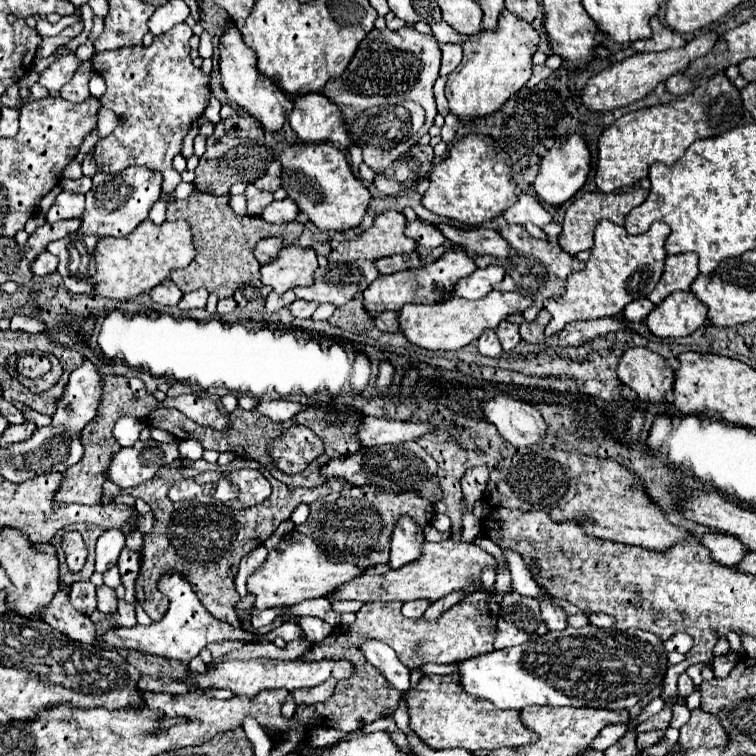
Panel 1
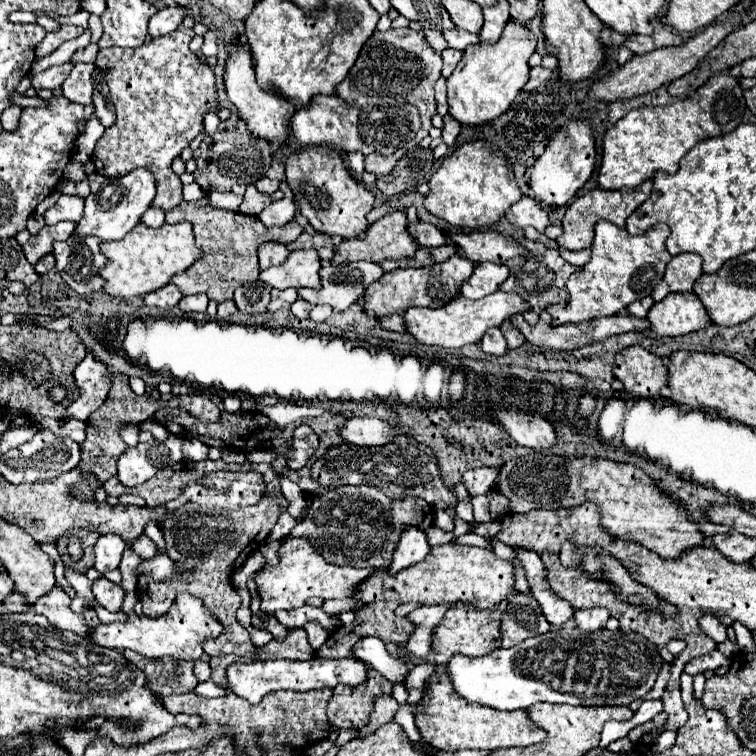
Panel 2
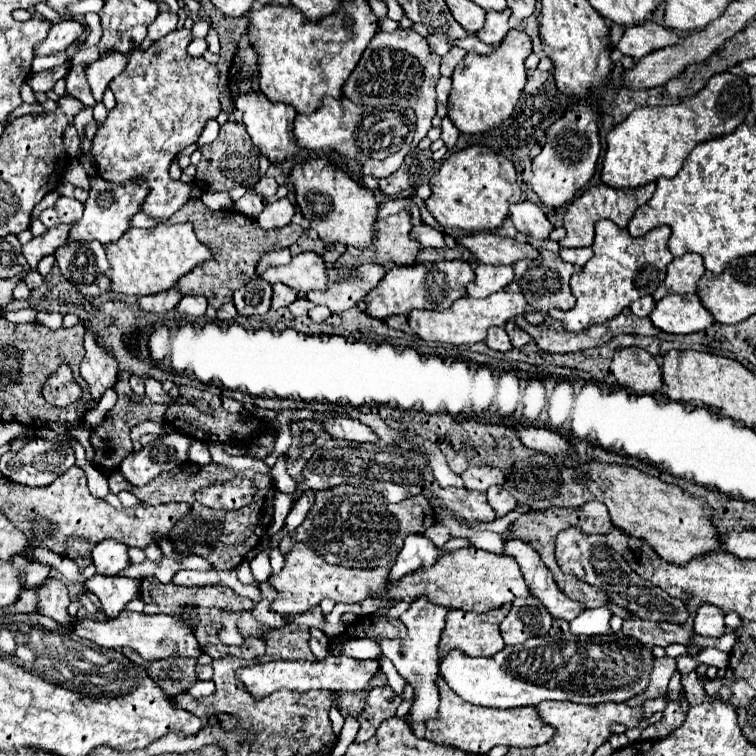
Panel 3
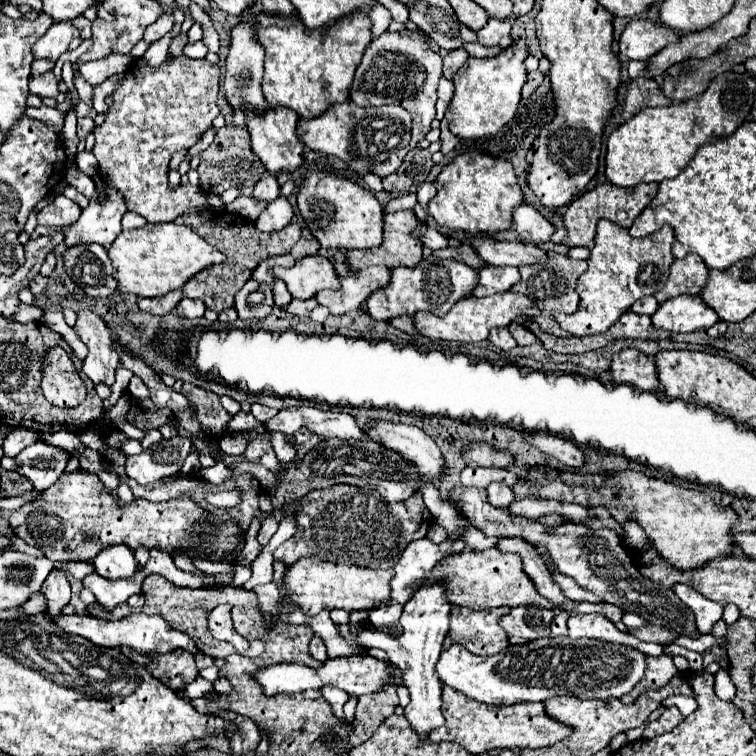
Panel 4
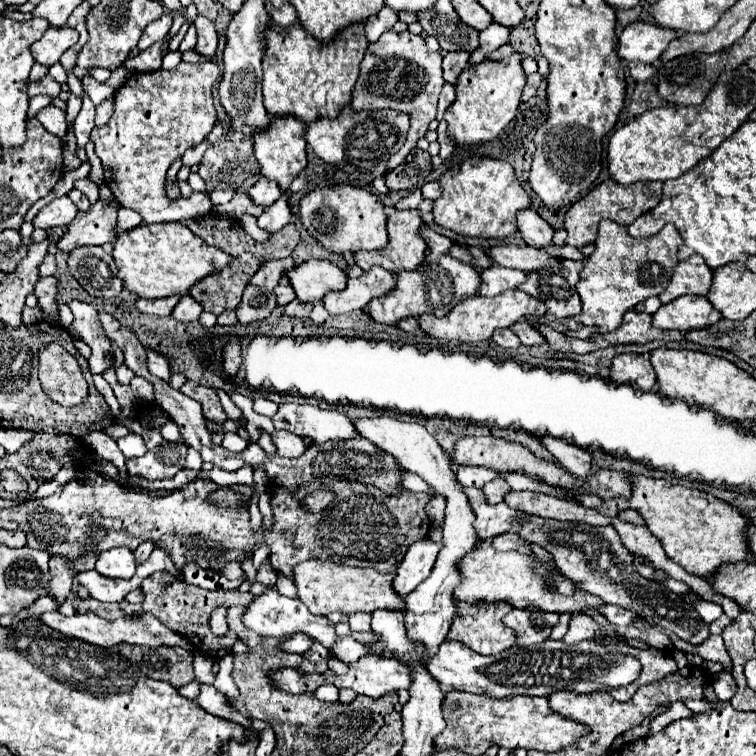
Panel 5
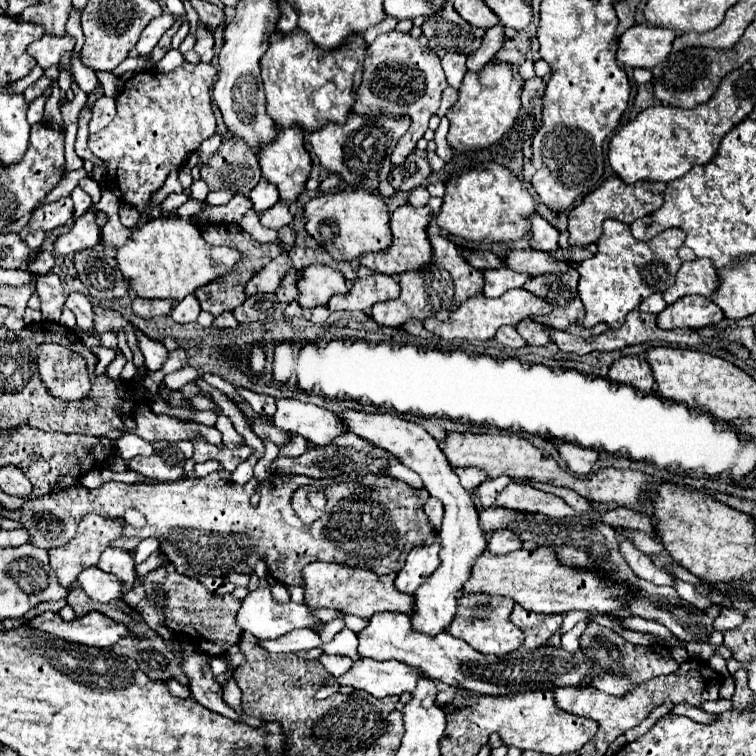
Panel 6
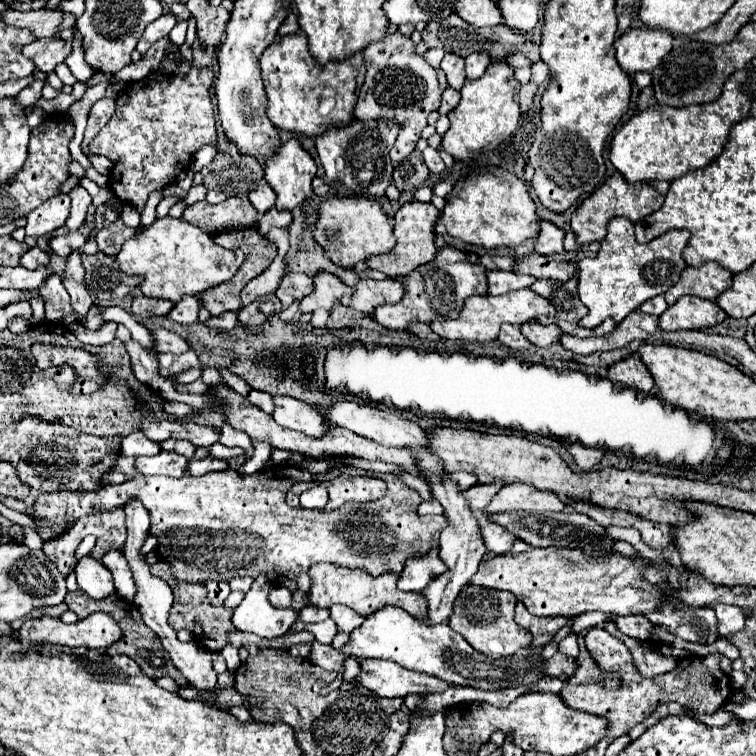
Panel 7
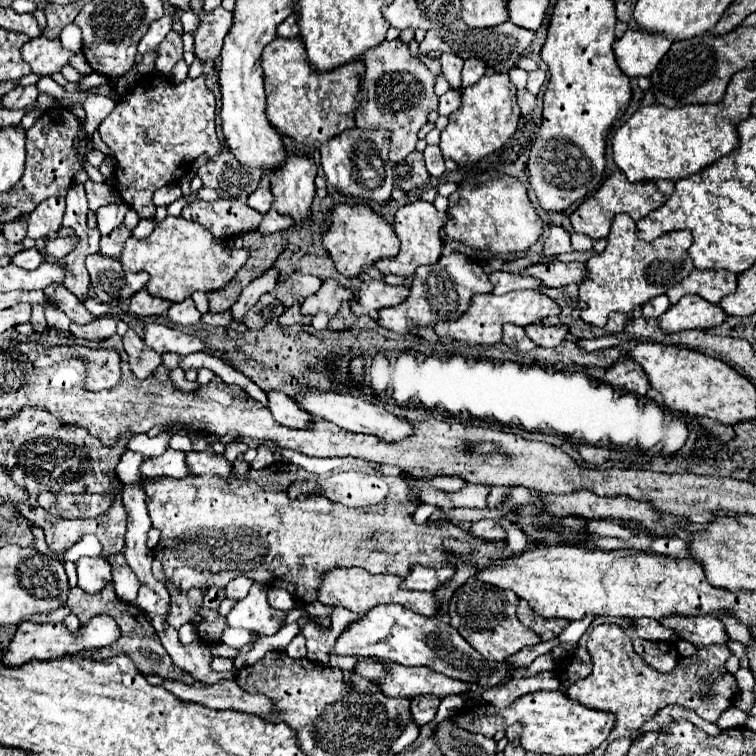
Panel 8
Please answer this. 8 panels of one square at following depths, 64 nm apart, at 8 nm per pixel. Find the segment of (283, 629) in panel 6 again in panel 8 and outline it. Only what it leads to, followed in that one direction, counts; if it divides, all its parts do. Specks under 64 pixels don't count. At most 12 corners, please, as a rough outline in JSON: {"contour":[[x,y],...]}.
{"contour":[[252,584],[226,616],[228,626],[274,636],[286,612],[266,600],[266,584]]}

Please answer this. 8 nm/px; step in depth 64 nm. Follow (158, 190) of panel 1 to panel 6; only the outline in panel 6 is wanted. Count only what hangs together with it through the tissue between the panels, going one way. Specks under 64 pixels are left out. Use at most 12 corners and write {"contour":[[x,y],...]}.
{"contour":[[90,208],[54,242],[58,254],[102,244],[100,210]]}

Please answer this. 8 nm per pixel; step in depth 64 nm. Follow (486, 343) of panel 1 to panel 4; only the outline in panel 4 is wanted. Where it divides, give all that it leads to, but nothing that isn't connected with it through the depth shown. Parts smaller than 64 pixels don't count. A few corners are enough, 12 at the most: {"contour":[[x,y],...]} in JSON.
{"contour":[[492,328],[488,340],[500,350],[516,348],[508,328]]}

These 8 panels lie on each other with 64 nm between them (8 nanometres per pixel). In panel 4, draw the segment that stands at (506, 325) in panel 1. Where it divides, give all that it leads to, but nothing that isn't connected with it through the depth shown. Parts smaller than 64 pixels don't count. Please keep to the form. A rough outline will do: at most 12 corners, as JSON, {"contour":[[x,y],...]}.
{"contour":[[512,322],[512,332],[518,346],[530,346],[536,336],[526,330],[520,322]]}

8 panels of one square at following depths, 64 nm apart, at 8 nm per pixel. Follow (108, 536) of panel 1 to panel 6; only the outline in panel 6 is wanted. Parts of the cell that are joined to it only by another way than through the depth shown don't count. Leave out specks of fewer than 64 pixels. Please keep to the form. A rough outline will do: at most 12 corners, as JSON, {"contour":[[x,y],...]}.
{"contour":[[106,548],[96,564],[130,590],[136,582],[128,550]]}

